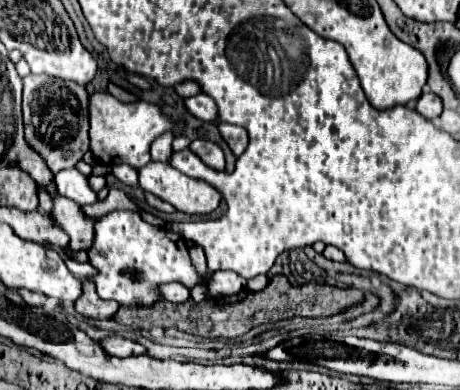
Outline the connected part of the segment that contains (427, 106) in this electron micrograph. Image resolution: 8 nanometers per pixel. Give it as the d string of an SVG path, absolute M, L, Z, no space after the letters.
M424 92L416 102L416 110L428 120L436 120L442 114L442 100L438 100L432 92Z

